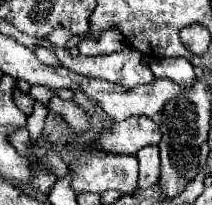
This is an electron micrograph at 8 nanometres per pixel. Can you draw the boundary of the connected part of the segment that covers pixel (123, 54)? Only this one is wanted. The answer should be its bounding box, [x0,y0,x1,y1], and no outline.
[54,46,154,88]

